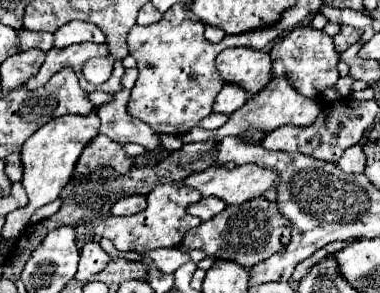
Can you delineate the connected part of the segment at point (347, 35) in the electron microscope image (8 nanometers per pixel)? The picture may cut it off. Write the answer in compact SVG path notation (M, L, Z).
M343 25L341 33L335 37L335 49L337 49L337 53L343 53L347 47L351 47L353 43L357 43L361 35L363 35L361 29L355 29L351 25Z

